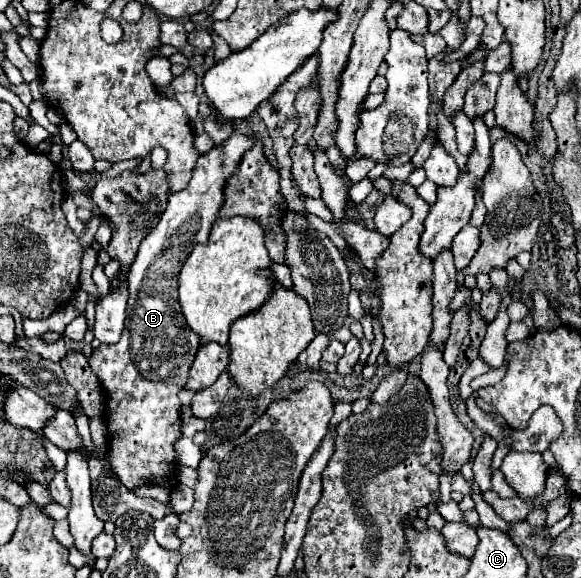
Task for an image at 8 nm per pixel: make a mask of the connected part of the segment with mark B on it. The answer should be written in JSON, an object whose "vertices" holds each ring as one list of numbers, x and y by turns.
{"vertices":[[236,126,226,142,214,146,210,152,202,154,196,162,192,180,188,188,172,194,168,198,168,206,162,212,158,224,150,230,150,234,142,240,138,256,128,272,128,310,126,310,126,326,122,340,114,346,100,346,92,352,90,368,98,376,100,386,108,394,104,408,104,422,110,434,108,460,112,462,120,482,128,488,138,488,144,484,156,484,166,490,176,486,176,452,174,442,182,436,180,432,180,400,178,392,186,384,186,376,194,362,194,354,198,352,200,338,186,326,182,318,180,302,178,302,178,274,184,266,190,250,196,244,206,244,212,224,218,220,218,210,222,208,222,190,226,178,232,178,238,172,238,162,246,150,254,146,254,136,240,132]]}

